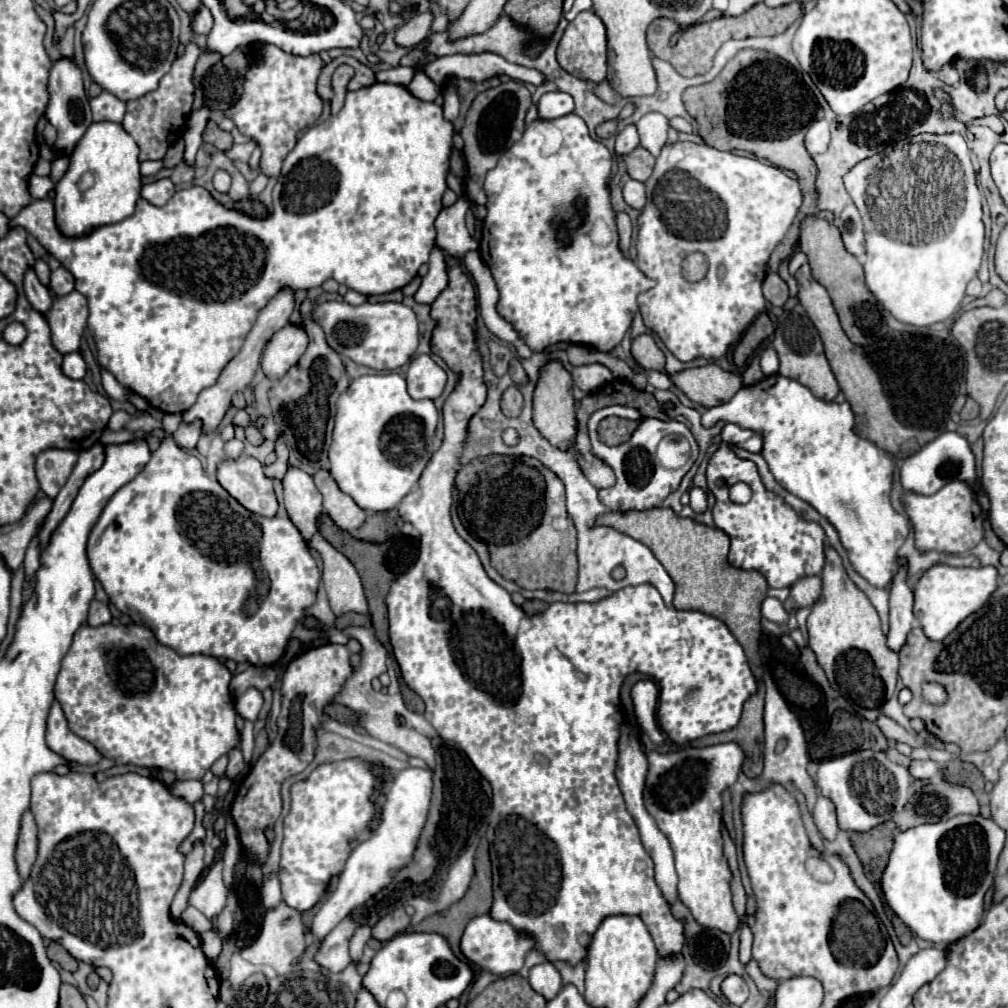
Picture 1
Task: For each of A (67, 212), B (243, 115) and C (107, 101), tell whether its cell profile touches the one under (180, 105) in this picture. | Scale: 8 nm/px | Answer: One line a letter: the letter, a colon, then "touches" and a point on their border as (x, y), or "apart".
A: touches (133, 140)
B: apart
C: touches (124, 112)

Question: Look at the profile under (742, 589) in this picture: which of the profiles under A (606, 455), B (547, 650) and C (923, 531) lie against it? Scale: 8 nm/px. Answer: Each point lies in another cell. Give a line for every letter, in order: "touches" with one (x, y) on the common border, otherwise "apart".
A: touches (634, 510)
B: touches (730, 631)
C: apart

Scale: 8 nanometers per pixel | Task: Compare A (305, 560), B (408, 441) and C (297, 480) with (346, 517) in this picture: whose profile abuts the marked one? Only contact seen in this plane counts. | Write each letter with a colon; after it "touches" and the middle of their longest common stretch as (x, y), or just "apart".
A: apart
B: touches (343, 491)
C: touches (318, 490)

